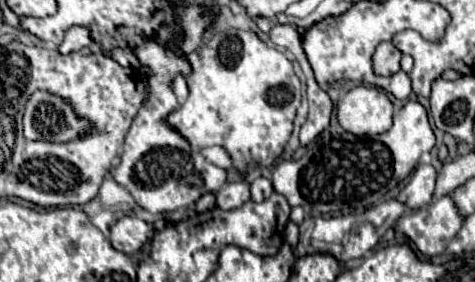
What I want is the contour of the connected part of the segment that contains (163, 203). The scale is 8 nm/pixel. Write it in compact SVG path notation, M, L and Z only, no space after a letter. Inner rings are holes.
M150 40L146 48L138 48L134 54L142 64L150 66L154 74L148 78L146 104L140 108L134 124L128 130L114 178L130 190L136 204L158 216L192 206L206 192L218 192L226 182L226 170L210 164L174 126L168 124L168 116L180 106L174 92L170 90L170 80L176 74L186 76L190 72L190 64L184 58L166 54L166 50L154 40Z

